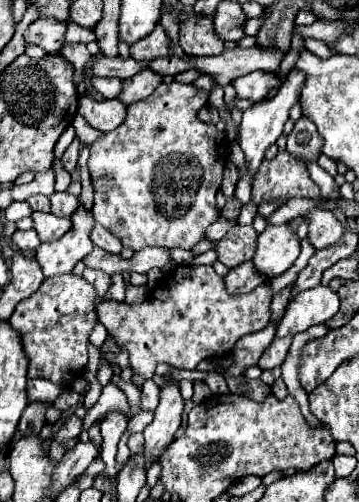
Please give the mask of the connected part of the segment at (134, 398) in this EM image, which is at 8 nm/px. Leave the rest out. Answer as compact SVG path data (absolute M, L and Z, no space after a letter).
M114 375L114 377L112 377L112 383L116 383L116 385L126 393L126 397L128 397L128 403L130 403L128 419L136 417L136 415L138 415L138 411L142 411L142 409L140 409L140 389L138 389L136 385L132 385L132 381L124 383L118 375Z

